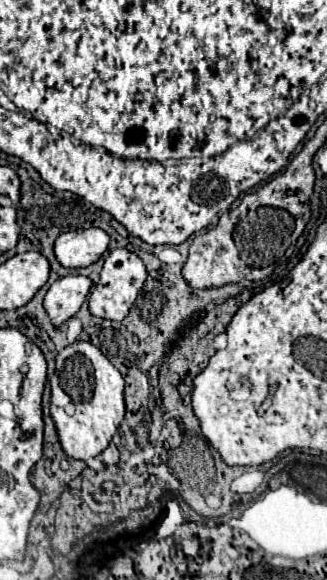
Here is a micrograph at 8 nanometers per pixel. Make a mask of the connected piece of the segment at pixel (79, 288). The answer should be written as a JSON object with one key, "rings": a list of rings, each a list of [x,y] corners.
{"rings":[[[65,275],[57,279],[49,287],[43,299],[43,307],[51,323],[61,325],[69,317],[73,317],[83,305],[83,301],[87,299],[89,289],[91,289],[91,279],[83,275]]]}

